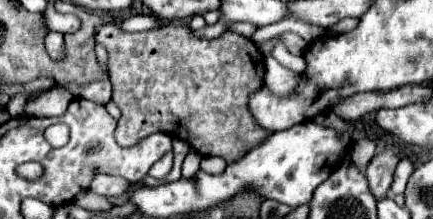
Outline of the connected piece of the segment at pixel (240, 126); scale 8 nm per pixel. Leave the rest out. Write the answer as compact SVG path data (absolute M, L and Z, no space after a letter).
M110 23L96 27L94 37L95 41L102 43L108 51L108 77L112 83L112 101L118 105L118 109L122 113L122 117L118 121L118 129L116 129L116 141L120 145L134 145L138 139L162 131L162 133L170 133L172 137L180 137L180 139L188 141L200 155L222 155L226 161L230 161L230 159L238 157L238 149L250 149L250 147L254 147L254 143L260 143L266 135L270 135L270 131L262 131L262 127L258 127L254 123L254 119L250 119L250 113L246 111L246 95L250 91L256 91L264 83L264 55L248 37L226 31L220 37L208 41L208 39L196 37L188 27L182 27L182 25L164 25L164 27L142 31L142 33L124 33L116 25L110 25Z

